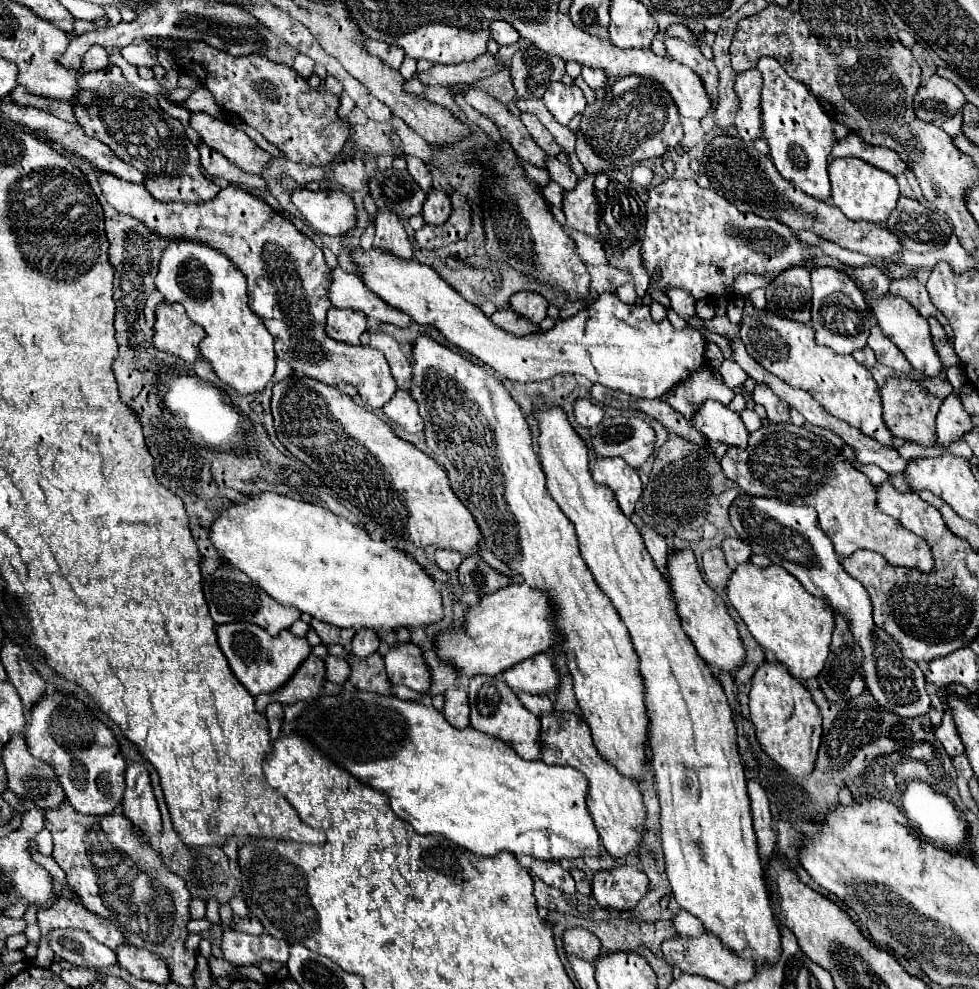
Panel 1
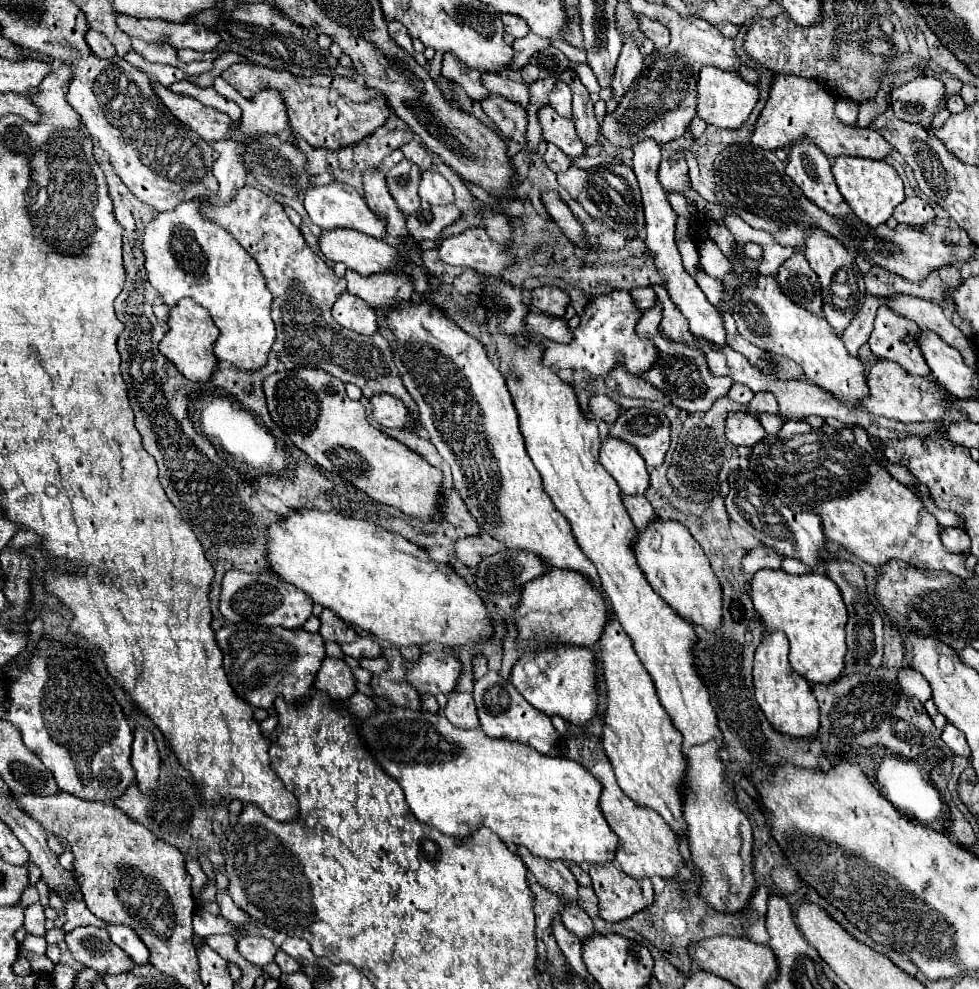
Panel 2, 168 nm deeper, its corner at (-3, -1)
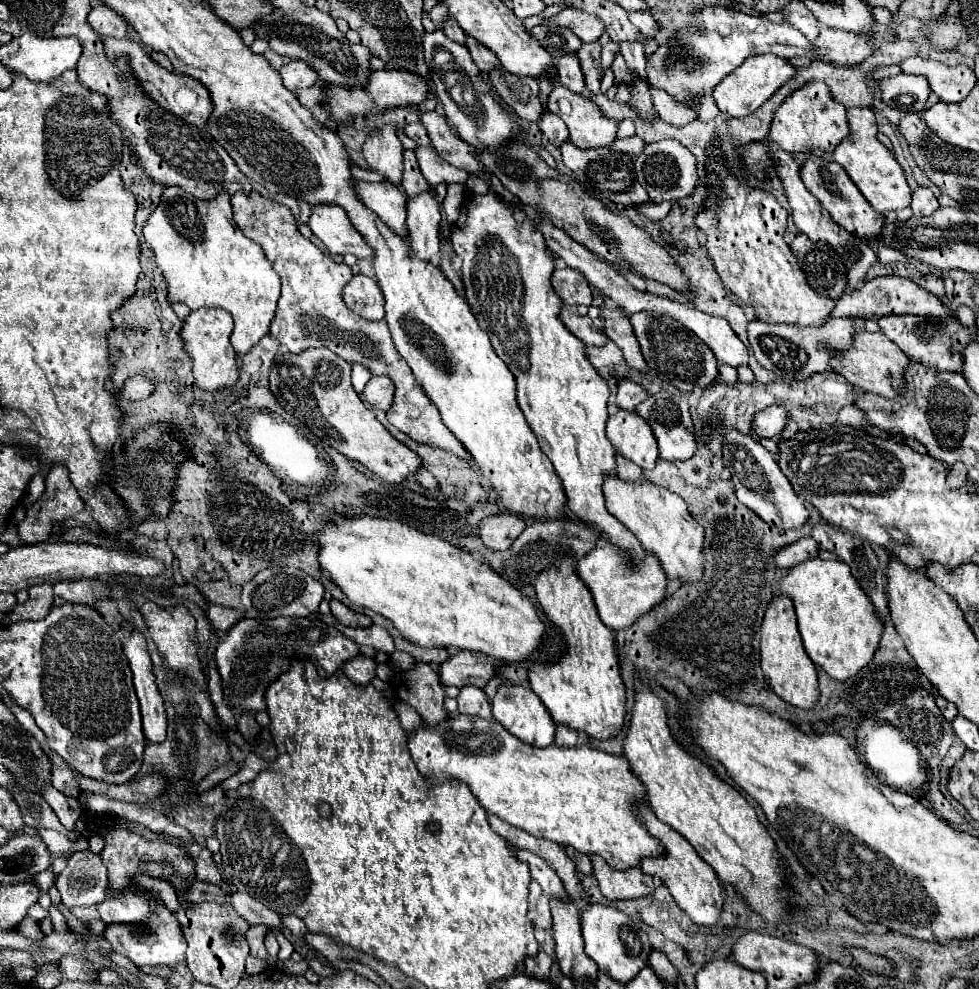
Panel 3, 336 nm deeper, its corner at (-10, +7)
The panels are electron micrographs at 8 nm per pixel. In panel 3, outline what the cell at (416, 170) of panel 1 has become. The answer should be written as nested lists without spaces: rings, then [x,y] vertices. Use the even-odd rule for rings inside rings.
[[[411,123],[411,125],[407,125],[407,127],[405,127],[405,135],[407,135],[409,139],[413,139],[417,145],[423,145],[423,147],[431,145],[431,139],[429,139],[429,135],[427,135],[427,131],[425,131],[425,127],[423,127],[421,123]]]

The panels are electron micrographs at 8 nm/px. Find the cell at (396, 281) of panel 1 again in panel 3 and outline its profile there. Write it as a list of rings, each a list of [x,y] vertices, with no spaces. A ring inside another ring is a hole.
[[[315,205],[309,217],[309,227],[319,237],[331,255],[353,253],[359,259],[373,257],[373,249],[363,235],[349,223],[347,211],[337,205]]]

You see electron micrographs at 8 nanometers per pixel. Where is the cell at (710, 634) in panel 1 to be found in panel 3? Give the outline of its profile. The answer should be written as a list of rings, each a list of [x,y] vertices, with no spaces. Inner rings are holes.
[[[609,477],[603,485],[605,493],[605,503],[607,511],[617,517],[643,545],[645,551],[655,555],[669,579],[685,583],[697,583],[703,577],[705,571],[705,557],[703,557],[703,541],[705,541],[705,531],[703,527],[691,517],[687,503],[653,483],[623,483],[617,477]]]

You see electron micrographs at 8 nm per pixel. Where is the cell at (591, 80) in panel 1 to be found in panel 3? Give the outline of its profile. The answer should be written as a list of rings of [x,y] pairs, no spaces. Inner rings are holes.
[[[621,41],[621,55],[627,61],[627,67],[635,69],[643,79],[645,79],[645,61],[643,61],[643,47],[639,47],[639,43],[629,43],[629,41]]]

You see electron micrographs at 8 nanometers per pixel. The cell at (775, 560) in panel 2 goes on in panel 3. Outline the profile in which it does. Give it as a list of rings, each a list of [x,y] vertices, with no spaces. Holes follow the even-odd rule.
[[[805,537],[805,539],[789,543],[789,545],[781,547],[779,551],[775,551],[773,561],[777,567],[785,569],[785,567],[793,567],[795,563],[813,559],[813,557],[817,557],[817,553],[819,553],[819,549],[817,549],[817,543],[813,541],[813,537]]]

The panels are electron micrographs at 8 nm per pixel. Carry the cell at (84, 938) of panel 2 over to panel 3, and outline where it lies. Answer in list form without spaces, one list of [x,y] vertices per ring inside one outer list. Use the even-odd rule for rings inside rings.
[[[161,903],[161,909],[157,915],[149,915],[149,921],[145,927],[141,925],[107,925],[103,931],[103,937],[111,943],[115,953],[121,953],[129,957],[137,967],[145,965],[179,965],[185,961],[185,949],[187,943],[183,939],[181,927],[173,913]]]

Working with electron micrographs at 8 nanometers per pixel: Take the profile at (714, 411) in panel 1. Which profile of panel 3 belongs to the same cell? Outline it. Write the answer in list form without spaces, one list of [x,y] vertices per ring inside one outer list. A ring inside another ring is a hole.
[[[767,407],[753,417],[751,431],[757,437],[777,439],[785,427],[785,419],[787,419],[787,411],[783,407]]]

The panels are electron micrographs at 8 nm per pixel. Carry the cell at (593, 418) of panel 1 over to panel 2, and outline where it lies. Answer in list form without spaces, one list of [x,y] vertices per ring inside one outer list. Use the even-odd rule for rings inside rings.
[[[594,395],[590,401],[590,409],[594,419],[604,419],[606,423],[614,423],[620,415],[620,405],[608,395]]]

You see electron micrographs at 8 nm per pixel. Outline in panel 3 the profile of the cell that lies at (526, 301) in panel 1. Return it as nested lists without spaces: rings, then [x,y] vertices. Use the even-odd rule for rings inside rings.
[[[557,269],[553,271],[551,285],[555,293],[563,299],[565,305],[591,305],[591,287],[583,275],[575,269]]]

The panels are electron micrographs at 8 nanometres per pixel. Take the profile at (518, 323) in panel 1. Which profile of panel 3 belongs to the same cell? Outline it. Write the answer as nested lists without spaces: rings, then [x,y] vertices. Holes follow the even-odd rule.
[[[561,309],[559,319],[561,319],[563,325],[565,325],[577,339],[581,339],[583,343],[595,345],[595,347],[605,345],[605,341],[607,341],[605,333],[603,333],[599,327],[595,327],[595,323],[593,323],[589,317],[581,317],[579,313],[571,313],[569,309]]]

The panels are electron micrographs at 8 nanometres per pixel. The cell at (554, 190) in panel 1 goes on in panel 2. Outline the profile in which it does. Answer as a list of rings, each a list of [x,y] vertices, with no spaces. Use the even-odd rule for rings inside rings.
[[[488,93],[488,99],[482,99],[484,113],[498,125],[504,137],[514,139],[518,143],[526,143],[526,109],[520,103],[512,103],[500,95]]]

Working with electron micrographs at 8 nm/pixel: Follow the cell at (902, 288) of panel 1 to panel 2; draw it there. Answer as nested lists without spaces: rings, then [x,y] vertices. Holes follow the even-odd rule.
[[[880,305],[868,345],[876,357],[900,363],[910,375],[928,377],[928,365],[924,363],[924,355],[920,355],[920,347],[916,347],[914,341],[916,333],[918,327],[912,321],[896,315],[886,305]]]

